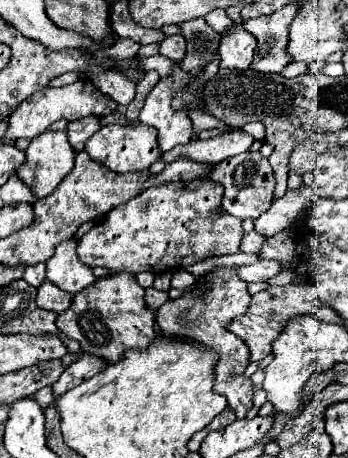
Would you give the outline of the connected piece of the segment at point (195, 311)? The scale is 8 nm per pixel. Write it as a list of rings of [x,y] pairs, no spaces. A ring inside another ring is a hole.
[[[216,266],[214,270],[202,274],[198,278],[196,286],[188,292],[184,292],[176,300],[168,300],[164,306],[156,310],[156,326],[160,328],[162,338],[172,338],[172,340],[192,340],[202,344],[204,348],[212,350],[218,354],[218,362],[214,368],[214,390],[222,396],[226,396],[228,406],[236,412],[236,418],[244,418],[248,410],[252,408],[252,394],[254,394],[254,382],[244,376],[244,370],[250,364],[250,352],[248,346],[232,332],[228,332],[228,324],[246,314],[250,306],[250,292],[248,292],[248,282],[238,278],[236,266],[226,266],[220,268]]]

